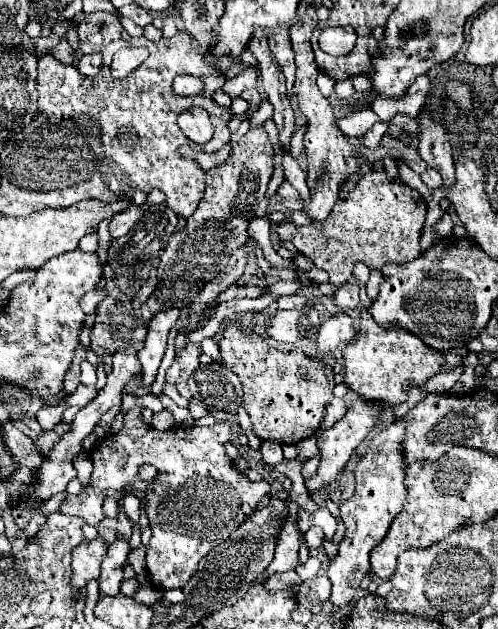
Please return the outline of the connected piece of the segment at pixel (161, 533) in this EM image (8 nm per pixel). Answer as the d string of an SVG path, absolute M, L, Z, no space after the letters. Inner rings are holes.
M130 410L126 414L122 430L118 434L104 438L100 442L100 448L92 450L94 472L90 484L84 488L80 496L68 496L60 506L60 512L80 516L88 524L96 526L104 518L102 514L104 498L110 496L118 500L122 498L120 490L124 490L124 486L130 486L132 488L130 492L136 494L140 500L148 498L148 520L152 526L152 538L146 547L146 572L148 578L152 578L150 582L160 590L173 588L184 590L184 586L188 586L188 582L192 580L192 574L196 574L198 562L204 560L204 554L208 554L208 550L212 550L216 542L224 542L224 538L230 538L242 526L242 522L246 522L256 512L260 500L270 492L270 484L265 480L252 481L244 474L240 474L234 466L230 466L230 460L224 452L224 444L230 440L230 434L232 434L232 422L228 420L206 428L174 426L172 430L160 432L156 428L150 426L146 428L146 424L142 424L140 410ZM142 464L154 464L158 468L154 484L136 478L138 466Z

